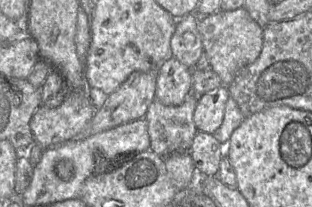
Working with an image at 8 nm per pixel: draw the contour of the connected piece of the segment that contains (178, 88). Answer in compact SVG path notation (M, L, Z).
M169 57L158 69L155 99L166 106L178 106L191 92L192 68Z

